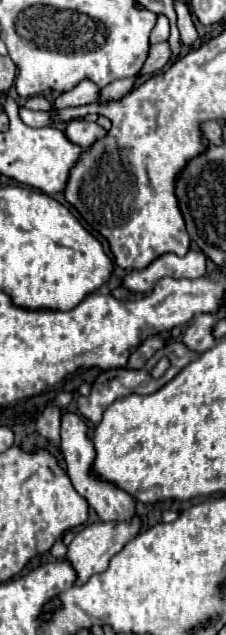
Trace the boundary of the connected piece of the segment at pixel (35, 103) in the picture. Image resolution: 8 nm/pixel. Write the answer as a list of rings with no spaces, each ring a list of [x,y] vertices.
[[[34,95],[26,101],[24,107],[32,109],[32,111],[48,111],[48,109],[52,109],[52,103],[44,95]]]

